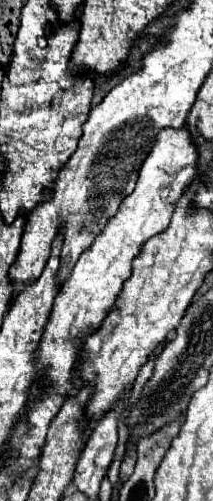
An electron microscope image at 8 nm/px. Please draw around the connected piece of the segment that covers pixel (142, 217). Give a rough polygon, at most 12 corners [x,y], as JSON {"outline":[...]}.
{"outline":[[159,130],[93,244],[61,284],[35,364],[19,470],[71,394],[79,340],[101,326],[141,244],[197,176],[197,144]]}

